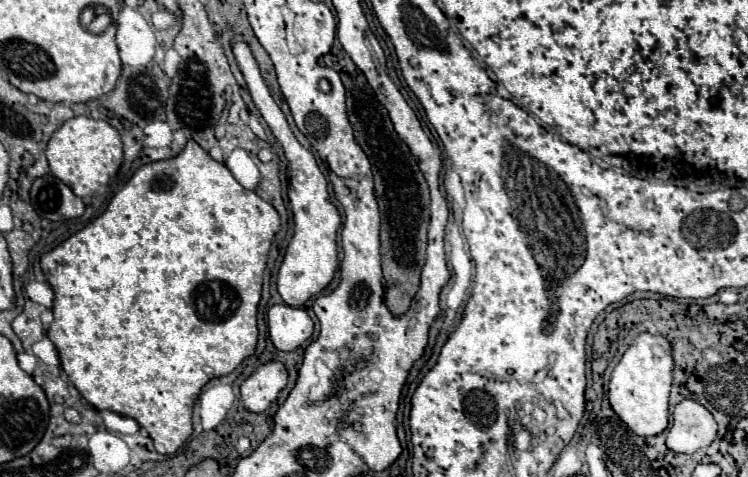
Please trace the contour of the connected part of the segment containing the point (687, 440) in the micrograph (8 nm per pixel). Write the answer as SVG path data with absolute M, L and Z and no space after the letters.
M682 400L672 414L672 428L666 436L666 444L672 452L694 454L708 446L718 432L714 416L694 400Z

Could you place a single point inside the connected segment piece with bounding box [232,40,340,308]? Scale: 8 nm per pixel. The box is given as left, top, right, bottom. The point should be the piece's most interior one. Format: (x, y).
(311, 260)

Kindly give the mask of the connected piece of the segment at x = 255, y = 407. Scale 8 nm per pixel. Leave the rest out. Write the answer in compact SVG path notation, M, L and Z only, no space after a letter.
M272 360L262 364L240 386L244 406L250 412L264 412L278 398L278 392L286 386L286 378L288 372L282 362Z

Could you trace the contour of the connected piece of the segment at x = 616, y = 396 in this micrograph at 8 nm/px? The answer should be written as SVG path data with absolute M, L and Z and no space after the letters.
M640 334L624 352L622 360L612 372L608 384L608 400L612 410L628 424L636 436L656 436L668 428L668 394L672 384L672 354L670 342L662 336Z

